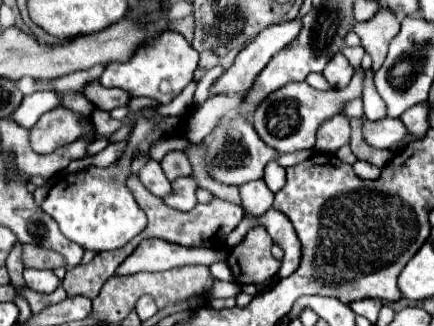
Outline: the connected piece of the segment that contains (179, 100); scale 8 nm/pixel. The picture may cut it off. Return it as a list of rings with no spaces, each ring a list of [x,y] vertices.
[[[192,81],[180,95],[176,95],[172,99],[170,105],[160,105],[156,111],[160,111],[162,115],[180,115],[182,111],[190,109],[192,105],[192,97],[194,97],[194,91],[196,91],[196,81]]]

